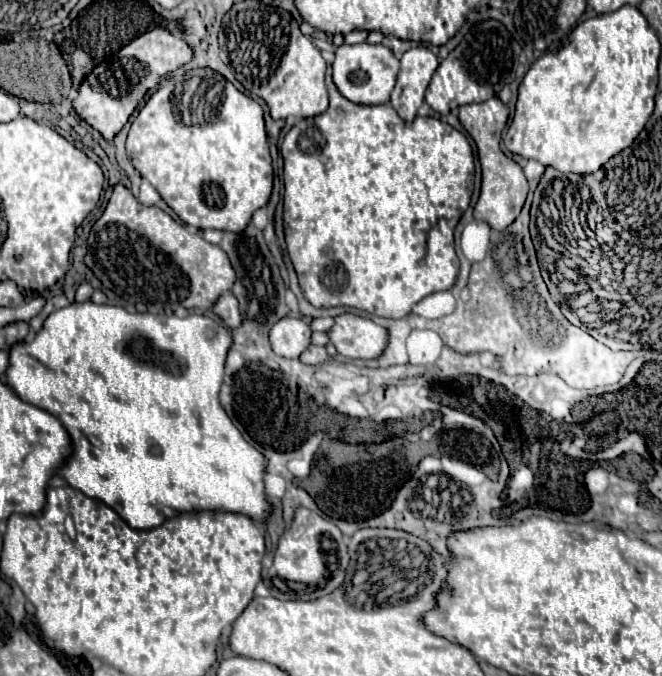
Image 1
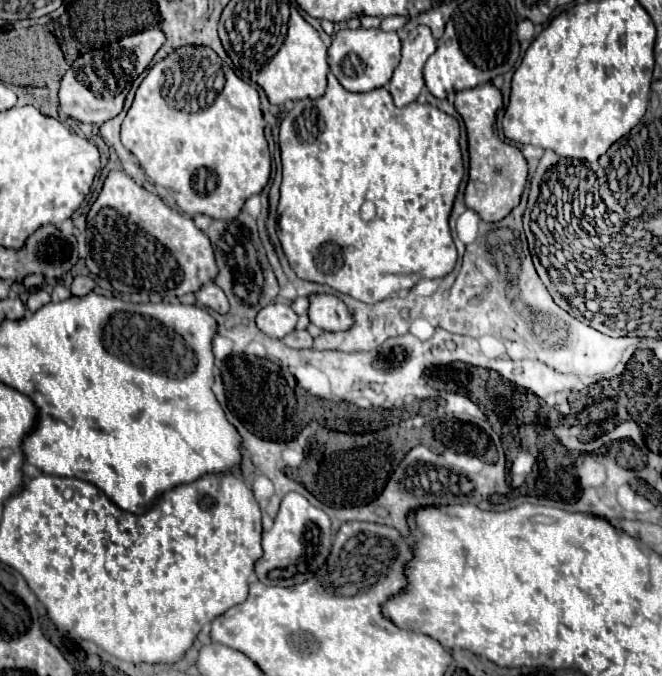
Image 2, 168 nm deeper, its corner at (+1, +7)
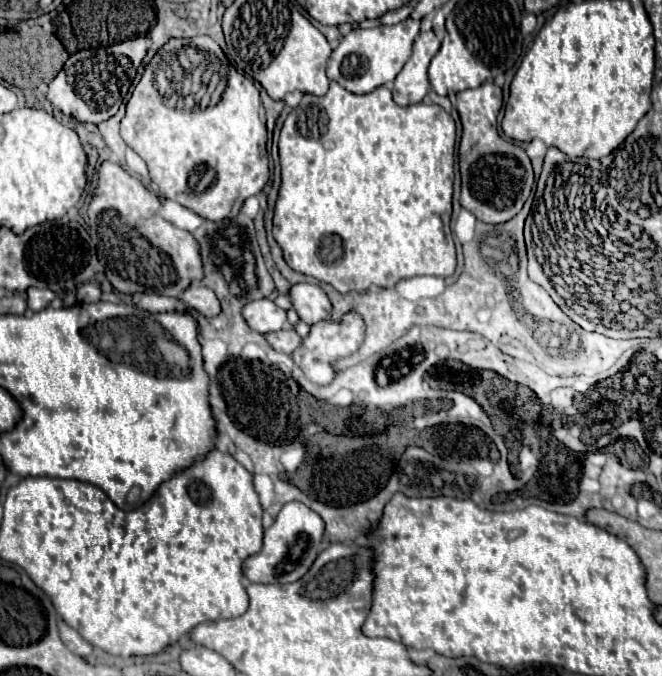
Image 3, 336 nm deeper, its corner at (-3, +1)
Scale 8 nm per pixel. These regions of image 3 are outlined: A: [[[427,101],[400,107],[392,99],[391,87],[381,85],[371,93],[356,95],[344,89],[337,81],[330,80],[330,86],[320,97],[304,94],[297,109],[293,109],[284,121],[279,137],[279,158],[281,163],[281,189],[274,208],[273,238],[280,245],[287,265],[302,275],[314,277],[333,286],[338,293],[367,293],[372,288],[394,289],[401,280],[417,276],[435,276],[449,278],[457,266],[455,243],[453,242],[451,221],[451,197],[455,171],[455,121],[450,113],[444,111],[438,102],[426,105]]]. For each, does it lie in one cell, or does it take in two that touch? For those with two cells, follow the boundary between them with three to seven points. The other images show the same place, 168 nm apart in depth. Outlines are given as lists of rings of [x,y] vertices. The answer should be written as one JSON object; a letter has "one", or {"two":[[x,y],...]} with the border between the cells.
{"A":"one"}

